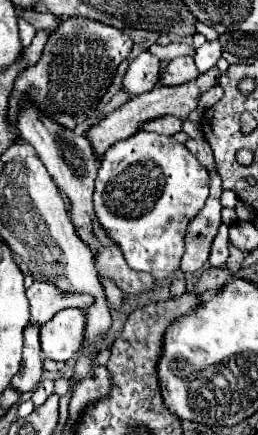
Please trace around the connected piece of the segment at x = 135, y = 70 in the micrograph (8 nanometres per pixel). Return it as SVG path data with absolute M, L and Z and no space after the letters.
M148 51L140 53L128 67L124 81L122 81L122 91L128 93L130 97L144 95L152 91L158 85L158 71L160 71L160 61L150 55Z

